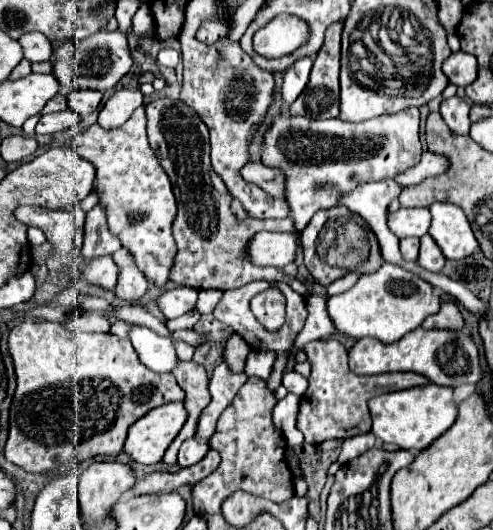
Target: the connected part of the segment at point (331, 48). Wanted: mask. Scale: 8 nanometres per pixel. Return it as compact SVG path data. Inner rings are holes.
M344 20L334 22L326 30L324 44L314 60L312 72L310 72L310 82L304 94L300 94L292 104L290 104L290 116L308 116L312 120L324 120L324 118L336 118L338 116L338 70L340 70L340 40L342 40L342 30L344 30Z

